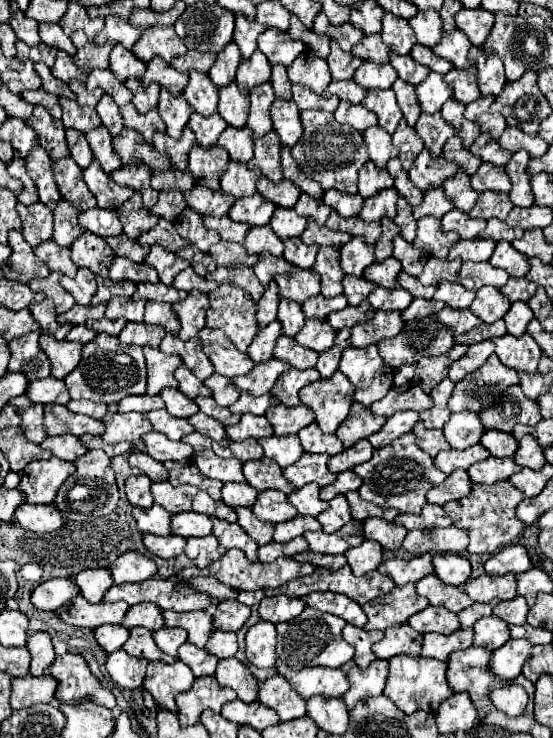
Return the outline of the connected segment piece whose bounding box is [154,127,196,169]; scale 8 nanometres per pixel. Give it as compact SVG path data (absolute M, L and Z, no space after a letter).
M186 127L182 131L180 137L168 137L168 133L156 131L154 135L154 149L160 153L168 153L168 159L172 165L178 165L180 169L188 167L188 153L194 145L194 131L190 131L190 127Z

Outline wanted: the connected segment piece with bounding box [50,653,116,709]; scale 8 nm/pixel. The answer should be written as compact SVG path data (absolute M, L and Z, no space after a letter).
M66 653L56 657L50 667L50 675L58 681L56 701L58 703L78 703L90 697L94 703L108 709L116 707L114 695L102 687L102 683L92 675L86 659L76 653Z

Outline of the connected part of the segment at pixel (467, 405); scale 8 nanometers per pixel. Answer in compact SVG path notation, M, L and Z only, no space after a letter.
M496 353L488 357L488 361L478 367L478 371L466 375L466 379L458 381L448 407L450 411L474 411L480 413L510 385L518 383L518 373L512 367L506 367Z

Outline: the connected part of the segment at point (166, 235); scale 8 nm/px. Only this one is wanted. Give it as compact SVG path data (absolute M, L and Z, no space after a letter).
M160 219L156 227L152 227L150 231L142 233L138 237L138 241L142 245L162 245L166 247L168 251L178 251L186 245L186 239L182 239L174 227L174 223L166 221L166 219Z

